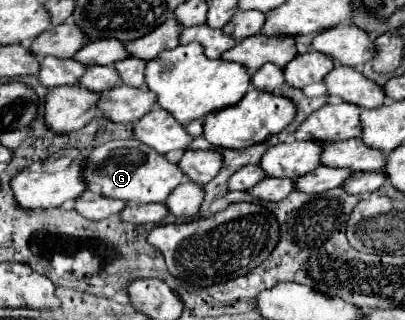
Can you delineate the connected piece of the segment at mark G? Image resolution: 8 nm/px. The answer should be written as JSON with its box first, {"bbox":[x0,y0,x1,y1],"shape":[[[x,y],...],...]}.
{"bbox":[84,139,186,203],"shape":[[[134,139],[98,145],[84,157],[84,181],[88,189],[128,203],[162,203],[184,179],[186,177],[178,165],[170,163],[164,155]]]}

